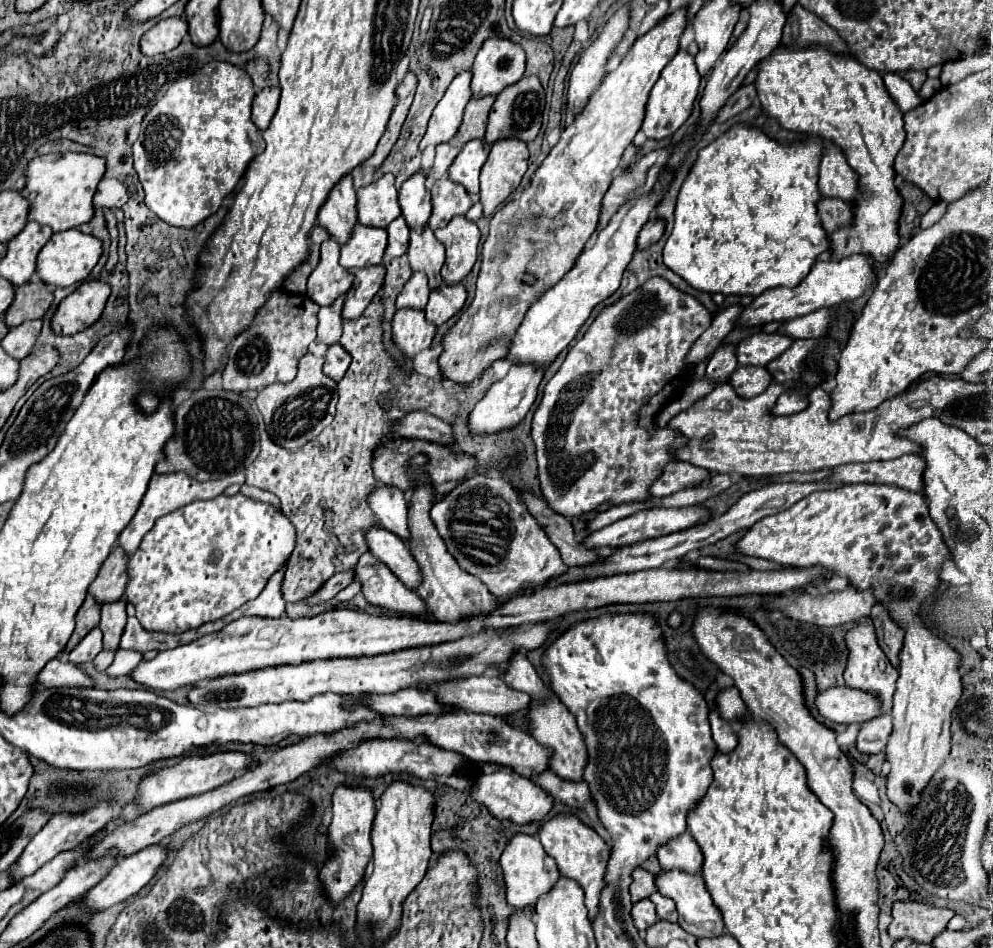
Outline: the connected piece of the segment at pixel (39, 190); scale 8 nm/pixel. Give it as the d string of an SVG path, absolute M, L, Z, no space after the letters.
M63 153L63 155L41 155L27 165L27 185L23 195L31 195L29 221L45 223L53 233L67 231L89 223L93 219L93 195L97 183L105 173L105 159L87 153Z

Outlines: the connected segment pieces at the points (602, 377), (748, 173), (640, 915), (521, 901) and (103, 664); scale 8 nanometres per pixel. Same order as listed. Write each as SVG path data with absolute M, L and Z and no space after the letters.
M649 279L641 289L635 289L633 293L621 297L617 303L613 303L611 307L603 309L599 313L599 317L593 321L593 325L587 329L587 333L583 335L581 341L577 341L577 345L573 349L569 349L563 365L559 367L559 371L555 373L555 377L545 385L545 395L541 399L539 409L535 411L533 417L533 441L537 445L537 465L539 465L539 487L543 497L547 499L547 505L551 511L571 519L577 515L583 515L587 511L593 511L597 505L601 505L603 501L611 499L613 505L621 505L627 501L643 501L649 497L649 483L653 483L653 479L657 479L657 475L661 475L661 467L669 461L675 461L673 457L673 449L683 447L683 437L675 431L671 431L669 427L665 429L657 429L655 427L655 417L659 413L659 409L669 403L671 399L679 397L683 393L683 389L689 385L691 381L691 369L685 369L685 355L689 351L689 347L695 343L695 339L711 325L711 313L691 295L677 291L675 287L669 287L669 283L665 283L665 279Z
M733 125L727 133L723 133L717 141L713 141L709 147L699 151L699 157L695 165L691 167L691 173L687 175L685 183L681 185L679 197L677 197L677 209L675 209L675 227L667 239L667 245L663 249L663 261L665 265L675 271L681 279L685 279L693 289L703 293L723 293L723 295L751 295L757 297L767 289L773 287L795 287L801 283L801 279L811 271L815 259L819 253L829 249L827 231L823 229L819 215L817 215L817 201L821 199L821 193L817 191L817 151L821 151L823 139L807 139L805 143L793 143L793 145L779 145L773 139L769 139L759 127L747 127L747 125Z
M641 899L639 903L635 903L631 915L633 915L635 927L637 927L639 931L645 931L647 927L651 927L651 925L657 921L655 905L653 905L649 899Z
M515 835L509 845L505 847L503 855L501 855L501 869L503 869L503 877L505 877L505 887L507 887L507 901L513 909L535 909L537 901L541 895L549 893L559 875L557 875L557 865L553 863L553 859L549 859L549 855L545 855L541 841L537 837L531 835Z
M105 649L105 651L101 651L101 653L95 657L95 661L93 661L95 669L97 669L97 671L105 671L105 669L113 663L115 653L117 653L117 649Z

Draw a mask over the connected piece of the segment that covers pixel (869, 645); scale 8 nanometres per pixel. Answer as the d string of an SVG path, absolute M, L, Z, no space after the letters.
M869 623L855 625L851 631L847 631L845 641L849 647L849 663L845 669L847 687L861 689L861 691L867 691L871 695L877 695L883 703L883 713L889 713L891 711L891 697L895 693L895 681L897 681L899 673L889 663L889 659L885 659L881 647L877 645L877 637L873 637L873 627L869 627Z

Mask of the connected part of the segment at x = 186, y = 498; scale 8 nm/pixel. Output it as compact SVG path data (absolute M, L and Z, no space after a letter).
M165 473L165 475L153 475L151 481L149 481L149 487L147 487L147 493L143 495L143 501L135 513L135 517L129 521L129 525L125 527L125 531L121 531L117 543L119 547L123 547L127 551L127 555L133 555L141 543L141 539L145 537L145 533L149 533L155 525L155 521L175 509L179 509L181 505L187 505L191 501L199 501L199 499L213 499L217 495L221 495L231 483L235 481L243 481L241 477L235 477L231 475L229 479L221 479L221 481L197 481L193 477L189 477L187 473Z

